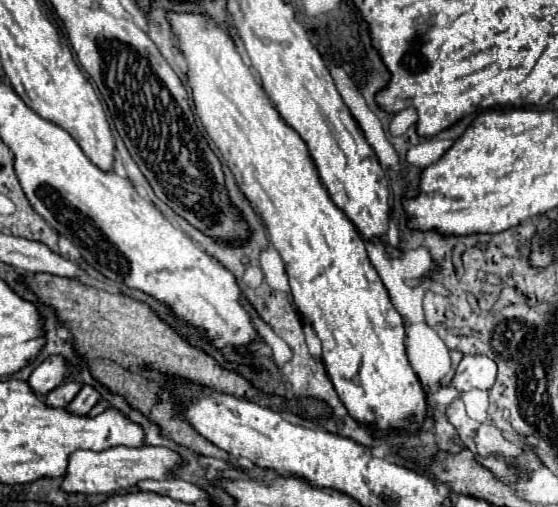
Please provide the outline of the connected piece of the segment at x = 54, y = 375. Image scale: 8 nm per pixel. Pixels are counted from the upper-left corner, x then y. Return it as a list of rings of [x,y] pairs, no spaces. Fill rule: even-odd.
[[[52,355],[48,359],[44,359],[30,375],[28,385],[32,387],[32,391],[38,397],[48,395],[52,389],[56,389],[60,383],[64,383],[64,379],[68,375],[76,375],[76,369],[66,369],[66,363],[62,357]]]

